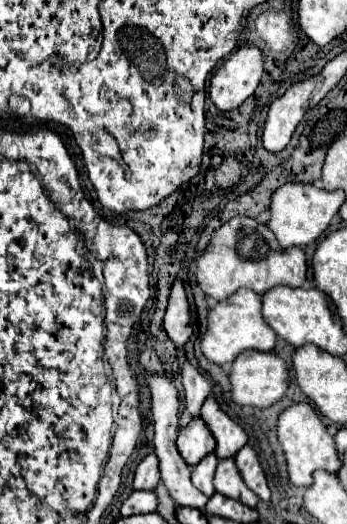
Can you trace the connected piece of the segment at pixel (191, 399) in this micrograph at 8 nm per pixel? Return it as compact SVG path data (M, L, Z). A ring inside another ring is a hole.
M184 363L180 375L182 375L184 391L186 391L186 413L190 417L198 417L204 399L212 393L212 385L202 375L202 371L190 363Z

